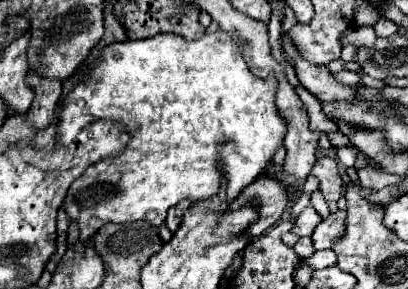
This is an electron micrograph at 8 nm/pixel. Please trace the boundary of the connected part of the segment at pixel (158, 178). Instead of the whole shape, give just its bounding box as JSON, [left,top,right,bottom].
[57,30,287,238]

